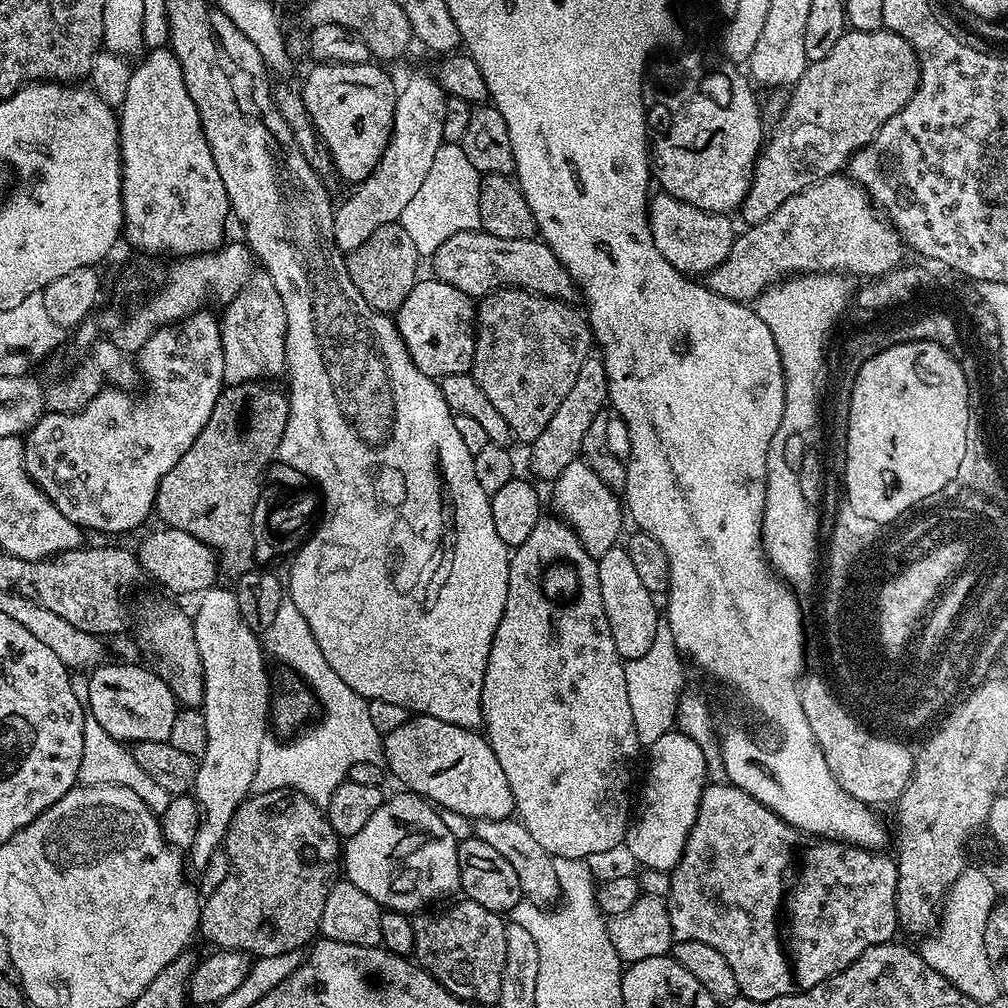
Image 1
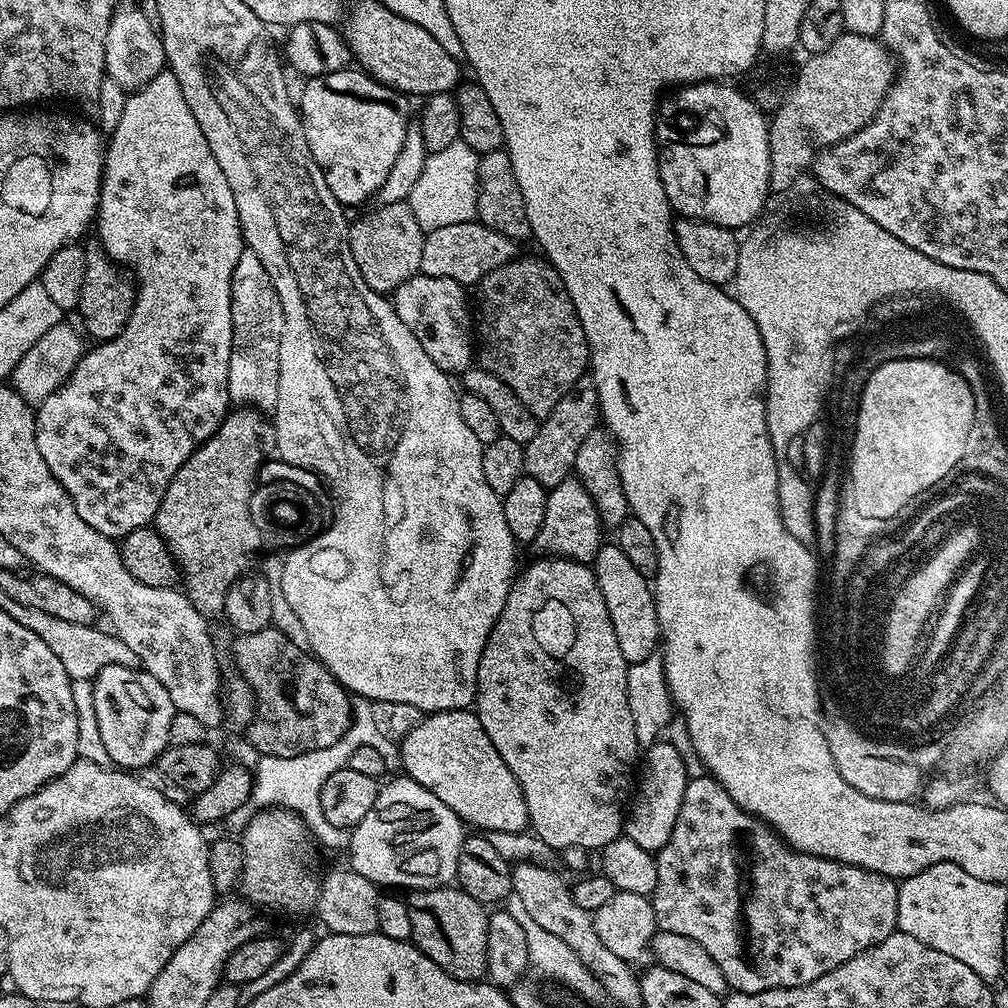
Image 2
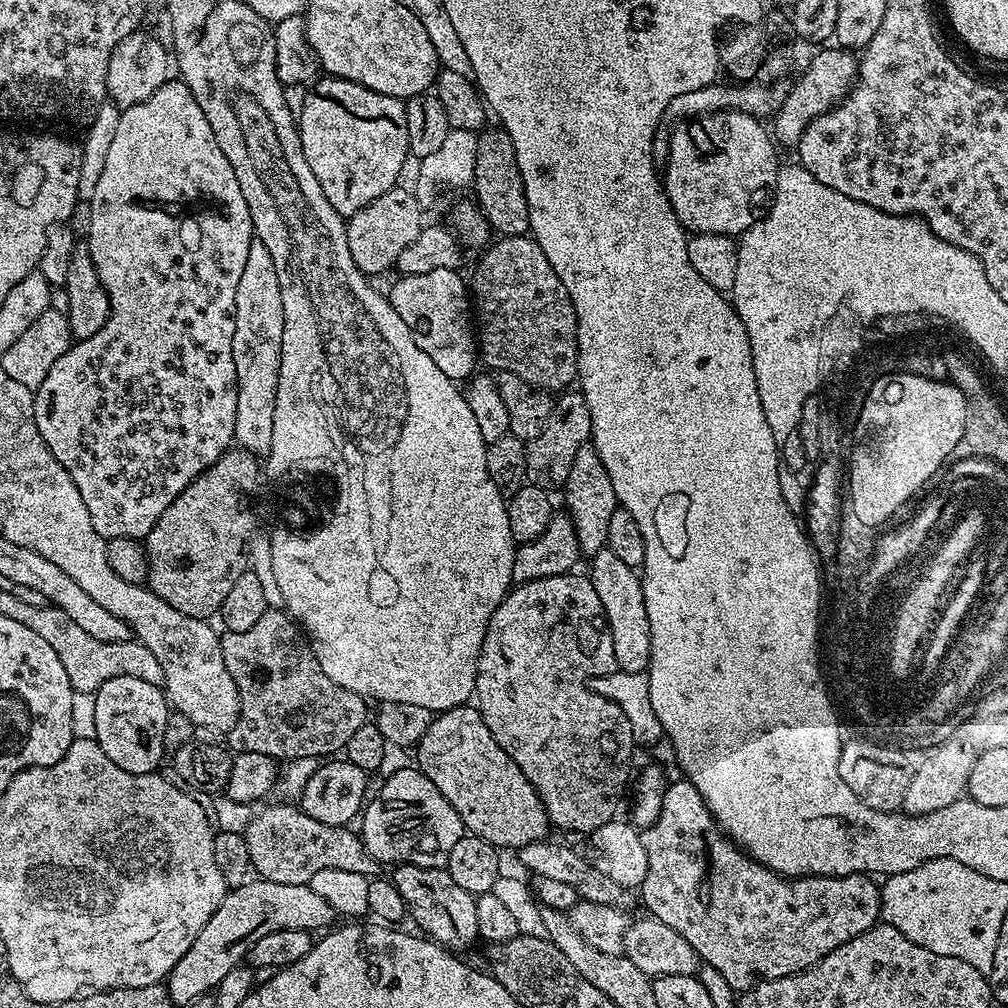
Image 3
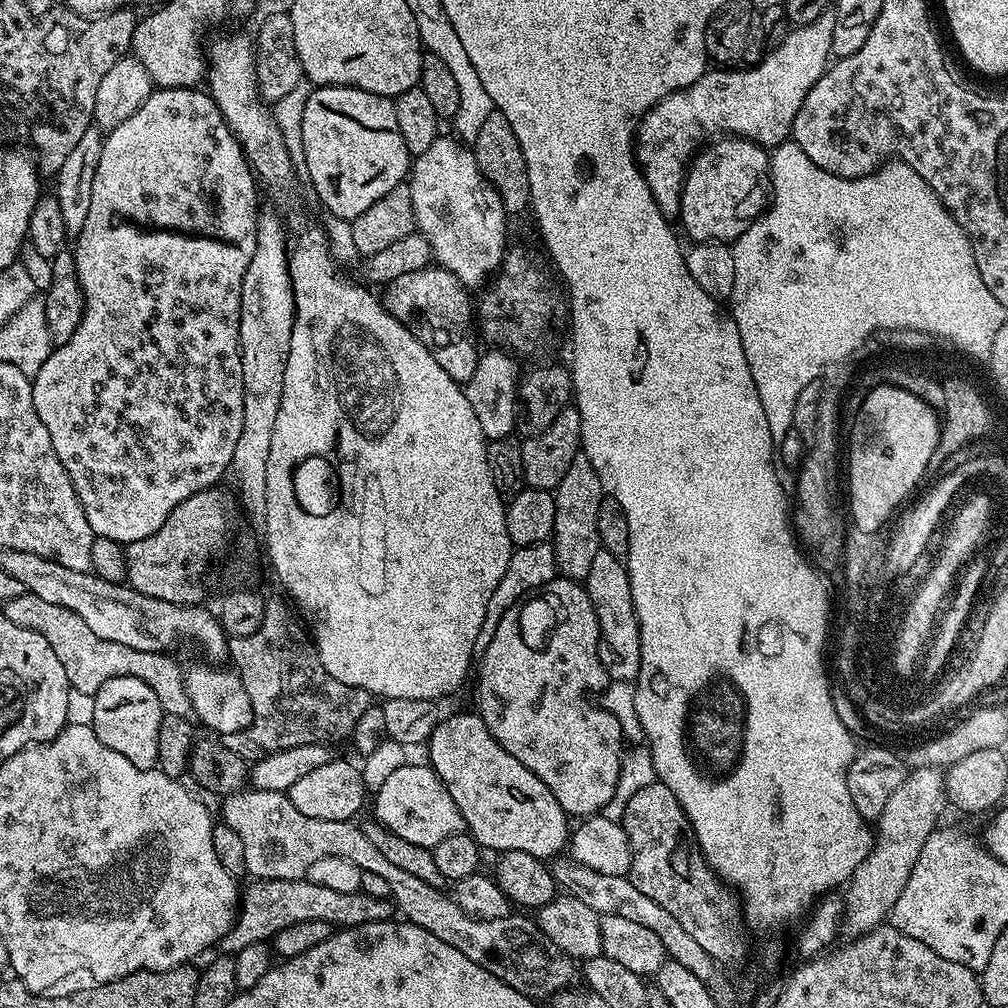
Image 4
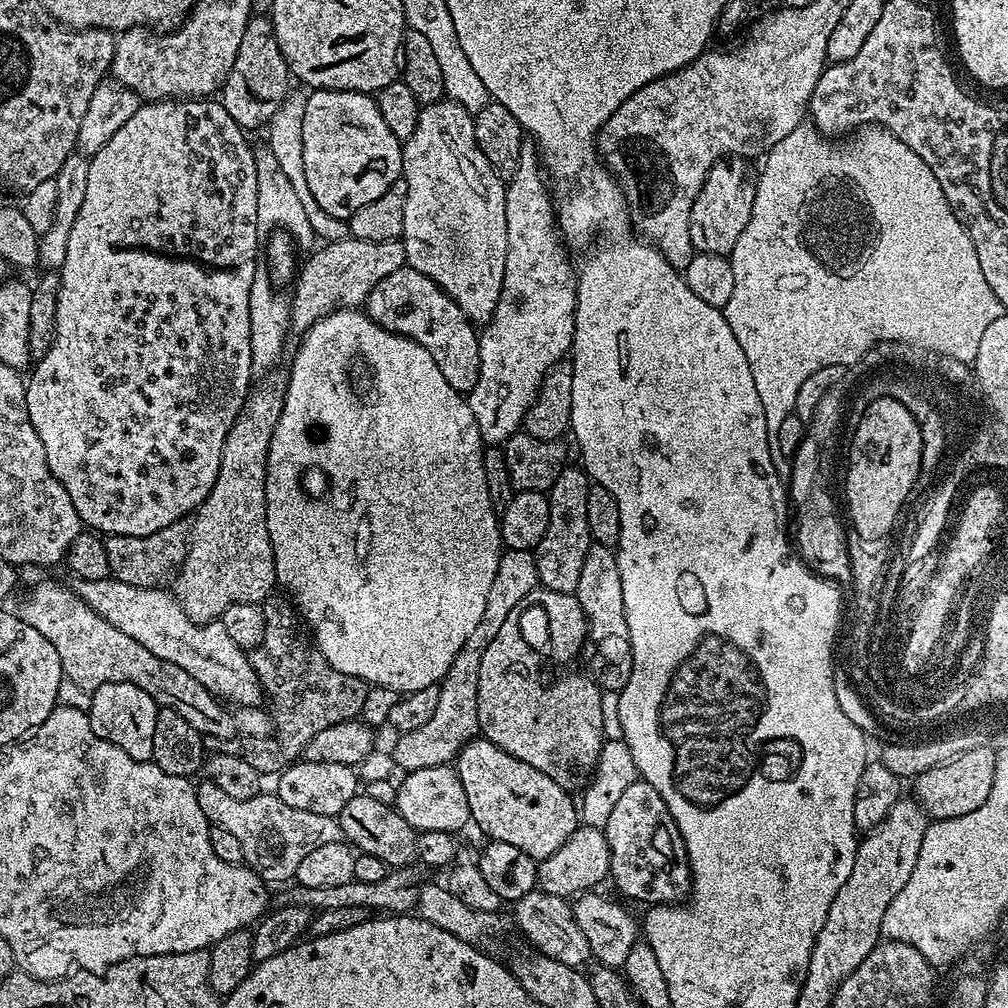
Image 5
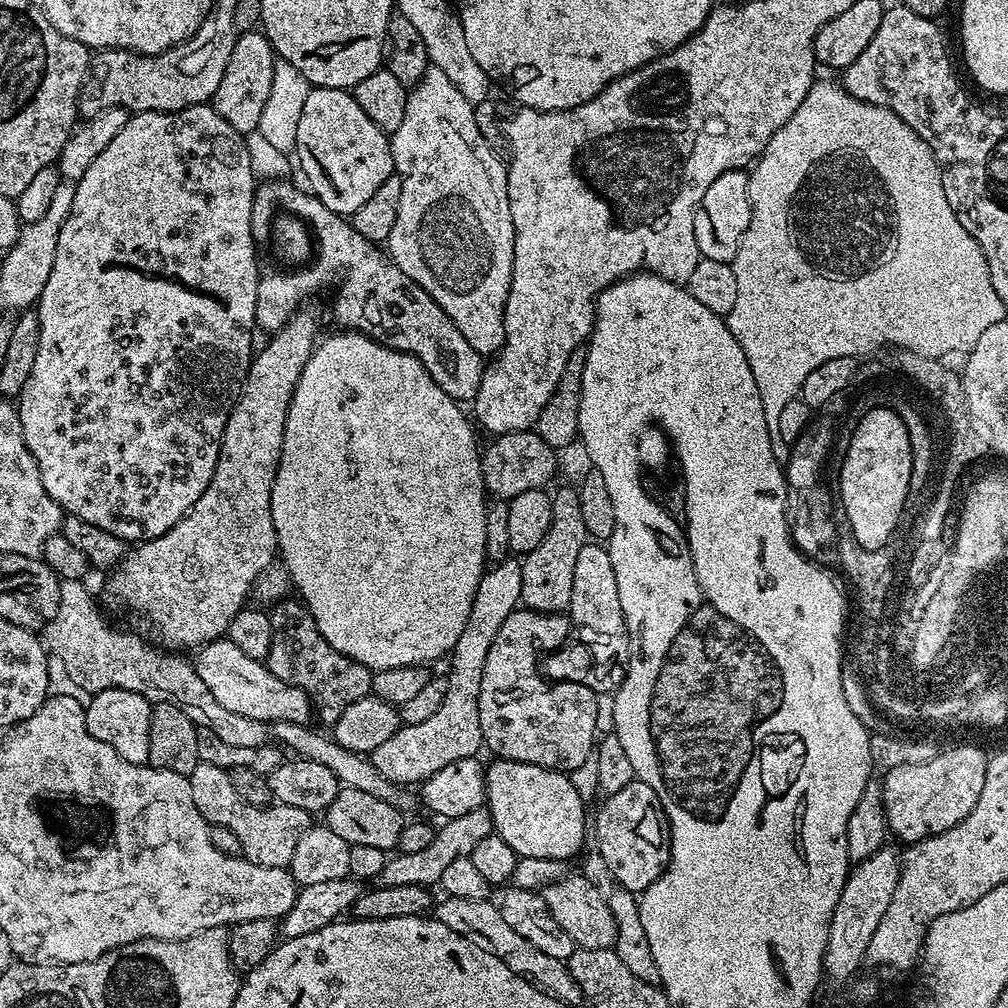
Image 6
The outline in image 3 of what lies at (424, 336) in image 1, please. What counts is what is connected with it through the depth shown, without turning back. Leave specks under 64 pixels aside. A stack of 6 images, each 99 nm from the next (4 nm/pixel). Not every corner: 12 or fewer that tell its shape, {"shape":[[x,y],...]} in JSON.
{"shape":[[457,269],[400,276],[398,318],[446,378],[477,371],[470,288]]}

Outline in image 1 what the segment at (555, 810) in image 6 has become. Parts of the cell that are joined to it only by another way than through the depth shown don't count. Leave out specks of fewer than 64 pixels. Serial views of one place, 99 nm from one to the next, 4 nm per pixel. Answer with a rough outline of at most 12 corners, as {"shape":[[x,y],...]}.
{"shape":[[413,715],[387,771],[473,822],[515,813],[479,731]]}

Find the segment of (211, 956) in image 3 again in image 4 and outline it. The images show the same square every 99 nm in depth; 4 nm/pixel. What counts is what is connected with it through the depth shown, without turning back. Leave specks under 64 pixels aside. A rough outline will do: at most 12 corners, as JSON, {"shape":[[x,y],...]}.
{"shape":[[306,878],[252,882],[223,951],[296,922],[356,927],[393,919],[391,899]]}

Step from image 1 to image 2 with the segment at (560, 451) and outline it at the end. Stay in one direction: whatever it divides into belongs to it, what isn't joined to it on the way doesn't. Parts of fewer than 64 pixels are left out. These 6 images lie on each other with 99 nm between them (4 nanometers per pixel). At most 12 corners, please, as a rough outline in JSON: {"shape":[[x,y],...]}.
{"shape":[[585,374],[524,445],[526,475],[546,489],[573,475],[600,423]]}

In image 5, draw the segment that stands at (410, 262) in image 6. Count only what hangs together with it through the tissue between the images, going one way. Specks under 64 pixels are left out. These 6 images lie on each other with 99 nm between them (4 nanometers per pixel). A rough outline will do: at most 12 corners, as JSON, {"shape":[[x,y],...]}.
{"shape":[[473,113],[403,141],[407,267],[473,325],[506,274],[505,181]]}

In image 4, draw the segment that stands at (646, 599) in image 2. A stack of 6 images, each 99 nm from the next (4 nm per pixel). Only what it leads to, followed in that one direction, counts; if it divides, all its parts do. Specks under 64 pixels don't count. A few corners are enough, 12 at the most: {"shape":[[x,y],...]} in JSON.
{"shape":[[600,547],[586,587],[609,681],[635,681],[640,631],[627,563]]}

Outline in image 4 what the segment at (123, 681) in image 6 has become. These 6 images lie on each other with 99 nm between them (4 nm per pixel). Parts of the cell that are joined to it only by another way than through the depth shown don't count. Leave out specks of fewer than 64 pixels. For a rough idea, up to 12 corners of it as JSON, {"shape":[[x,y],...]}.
{"shape":[[29,592],[3,601],[14,626],[54,646],[69,689],[95,696],[138,678],[165,712],[193,719],[171,655],[98,638],[74,610]]}

